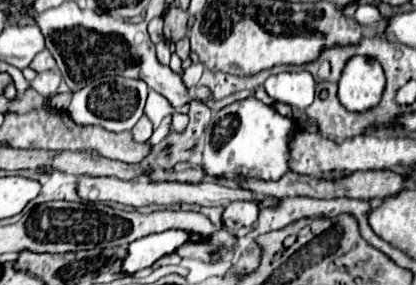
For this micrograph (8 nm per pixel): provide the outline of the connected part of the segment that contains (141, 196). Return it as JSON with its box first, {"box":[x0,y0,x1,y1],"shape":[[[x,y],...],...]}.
{"box":[77,175,255,207],"shape":[[[77,175],[77,195],[81,201],[97,203],[97,201],[117,201],[131,207],[139,205],[175,205],[175,203],[197,203],[197,205],[229,205],[233,201],[253,201],[255,193],[243,187],[227,187],[211,177],[205,177],[199,183],[181,183],[181,181],[123,181],[117,177],[91,177],[91,175]]]}

